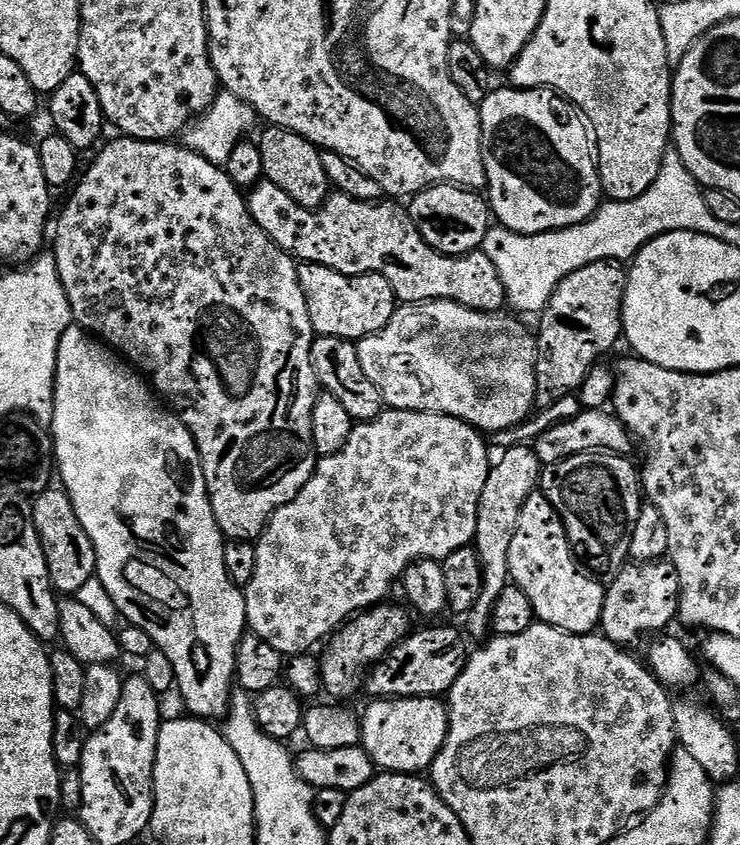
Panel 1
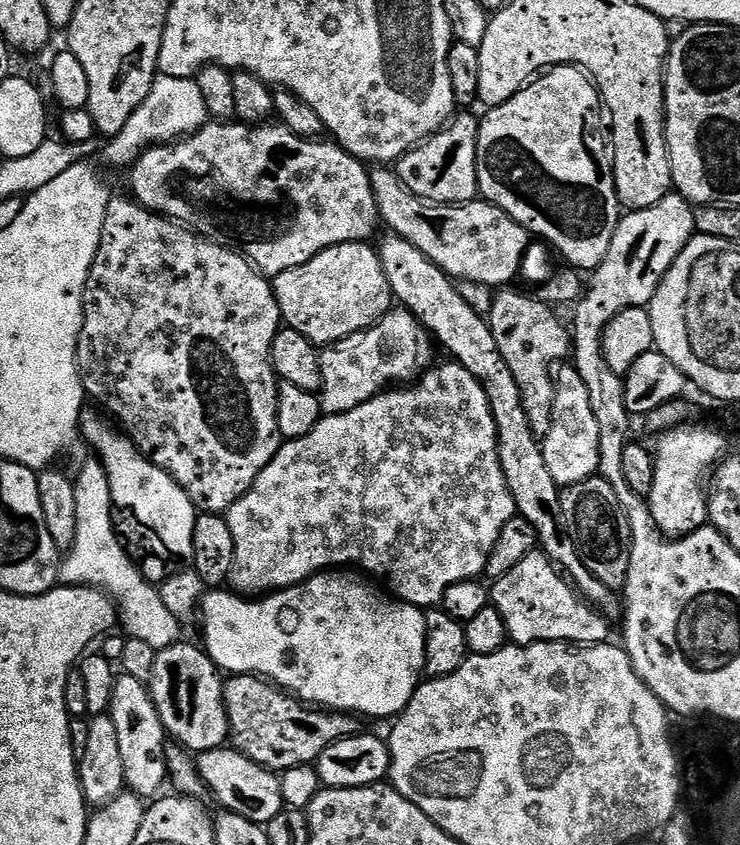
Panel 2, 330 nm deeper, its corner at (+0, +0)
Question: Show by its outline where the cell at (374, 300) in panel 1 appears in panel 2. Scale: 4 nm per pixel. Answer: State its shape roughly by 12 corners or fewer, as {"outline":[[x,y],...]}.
{"outline":[[368,242],[275,276],[281,321],[317,346],[394,308]]}

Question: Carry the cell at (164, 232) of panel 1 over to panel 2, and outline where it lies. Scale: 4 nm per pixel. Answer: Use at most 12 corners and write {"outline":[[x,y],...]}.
{"outline":[[109,199],[85,393],[204,514],[276,457],[269,277]]}

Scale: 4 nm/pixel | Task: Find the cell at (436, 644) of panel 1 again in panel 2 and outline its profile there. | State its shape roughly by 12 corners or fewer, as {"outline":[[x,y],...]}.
{"outline":[[229,675],[231,747],[277,774],[357,735],[263,676]]}

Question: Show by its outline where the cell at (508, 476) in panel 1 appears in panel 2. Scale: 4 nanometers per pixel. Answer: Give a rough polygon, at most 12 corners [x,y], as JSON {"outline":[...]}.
{"outline":[[500,290],[490,323],[530,430],[550,430],[552,360],[570,332],[539,298]]}

